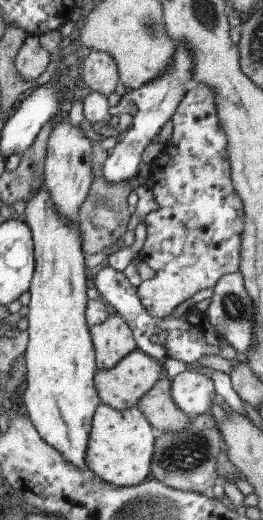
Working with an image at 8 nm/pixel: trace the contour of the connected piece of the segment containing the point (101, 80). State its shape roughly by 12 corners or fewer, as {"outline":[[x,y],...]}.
{"outline":[[90,49],[83,86],[106,96],[119,78],[112,56]]}

